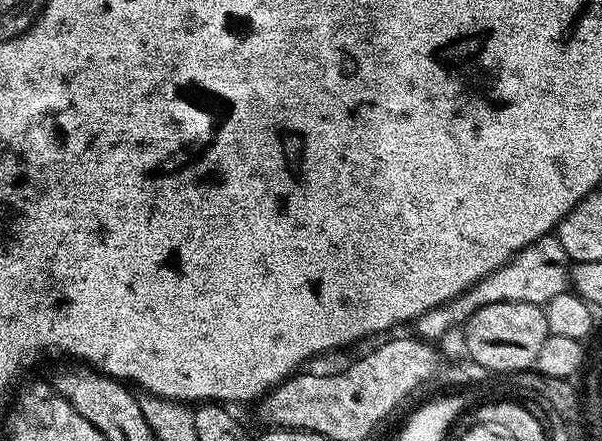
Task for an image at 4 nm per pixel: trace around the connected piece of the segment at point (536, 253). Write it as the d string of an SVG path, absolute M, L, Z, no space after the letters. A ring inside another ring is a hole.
M549 234L538 238L530 246L517 252L512 259L506 261L498 270L482 278L472 288L468 288L460 296L447 300L434 310L426 310L414 321L415 335L421 340L437 342L447 332L452 332L467 324L468 319L482 306L501 304L502 302L526 302L527 304L548 305L556 294L569 291L570 261L562 246L559 235Z

